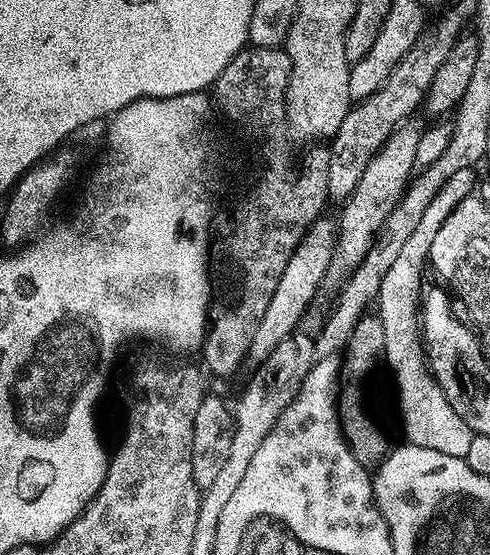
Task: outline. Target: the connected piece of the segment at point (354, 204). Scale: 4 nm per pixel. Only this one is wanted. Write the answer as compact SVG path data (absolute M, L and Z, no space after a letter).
M402 123L393 130L389 138L379 147L376 155L369 160L367 168L359 178L355 191L340 206L341 217L337 221L337 242L329 264L330 278L344 278L363 261L373 246L387 215L399 203L405 193L405 186L414 174L415 147L421 138L421 129L412 123Z

